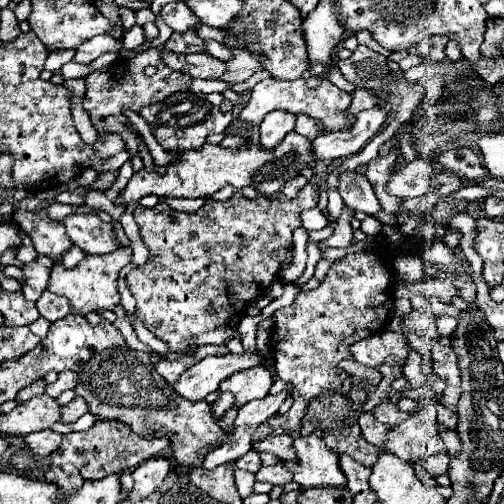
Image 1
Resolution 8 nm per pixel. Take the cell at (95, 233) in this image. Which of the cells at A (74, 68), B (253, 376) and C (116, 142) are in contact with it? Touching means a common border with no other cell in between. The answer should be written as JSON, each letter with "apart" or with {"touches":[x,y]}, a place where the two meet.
{"A":"apart","B":"apart","C":"apart"}

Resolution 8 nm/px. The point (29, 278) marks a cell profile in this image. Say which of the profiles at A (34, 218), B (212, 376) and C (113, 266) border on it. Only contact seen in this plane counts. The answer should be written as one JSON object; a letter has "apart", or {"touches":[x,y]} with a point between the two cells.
{"A":{"touches":[48,255]},"B":"apart","C":{"touches":[49,274]}}

